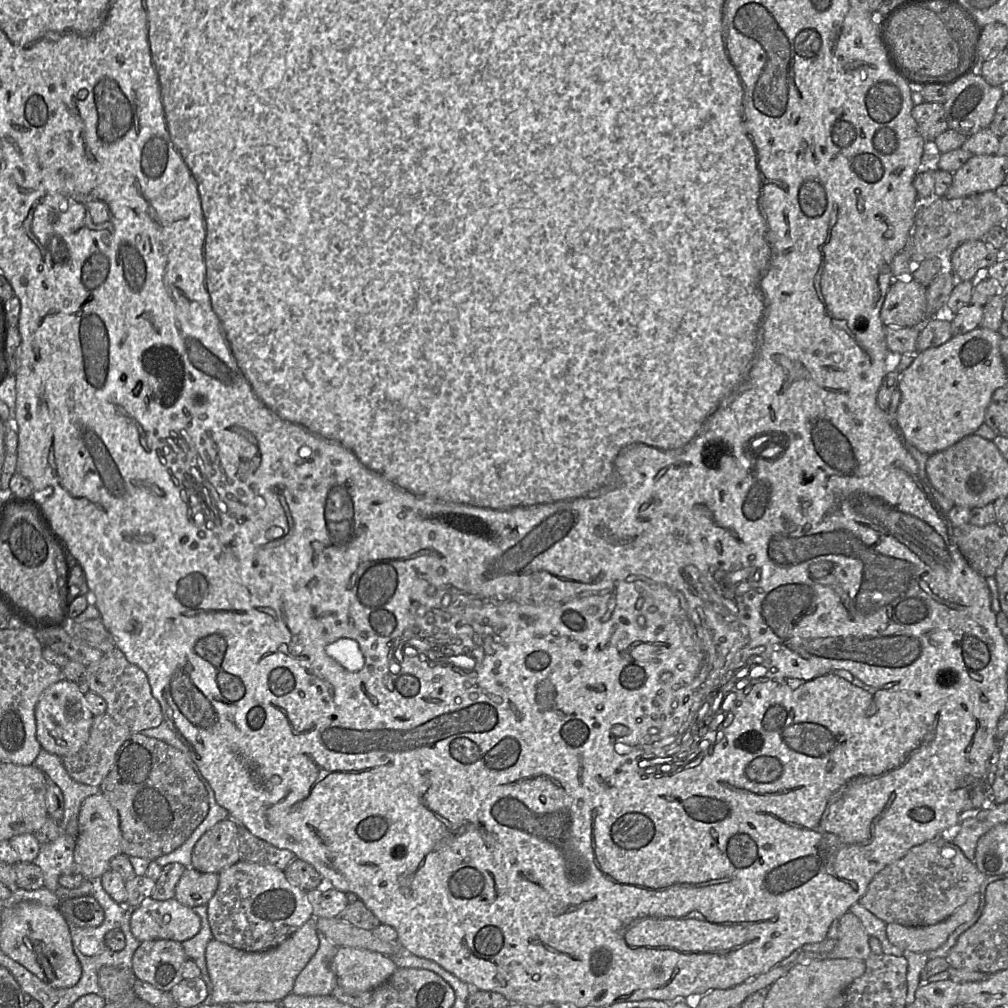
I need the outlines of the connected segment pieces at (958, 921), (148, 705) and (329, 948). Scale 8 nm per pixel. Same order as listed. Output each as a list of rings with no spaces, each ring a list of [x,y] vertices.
[[[976,893],[948,918],[930,926],[911,927],[888,923],[886,924],[887,938],[903,951],[929,953],[942,946],[960,925],[972,919],[979,903],[980,893]]]
[[[118,648],[105,652],[100,661],[87,666],[86,682],[91,691],[105,700],[106,713],[132,733],[158,727],[164,721],[161,706],[152,695],[145,672],[130,663]]]
[[[317,932],[319,947],[313,959],[297,976],[292,994],[298,996],[330,995],[338,987],[337,978],[332,970],[332,960],[338,947],[324,934]]]

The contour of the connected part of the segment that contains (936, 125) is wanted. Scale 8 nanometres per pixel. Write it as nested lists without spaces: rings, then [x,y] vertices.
[[[923,102],[913,107],[912,116],[928,144],[933,144],[935,138],[948,129],[943,104]]]

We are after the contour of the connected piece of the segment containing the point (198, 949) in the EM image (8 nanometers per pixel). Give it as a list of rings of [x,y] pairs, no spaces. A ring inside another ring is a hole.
[[[201,905],[192,908],[194,912],[200,917],[201,928],[200,931],[192,938],[185,940],[182,943],[185,953],[192,959],[201,971],[201,978],[204,980],[208,996],[212,994],[212,983],[207,969],[205,951],[208,942],[213,939],[210,929],[207,906]]]

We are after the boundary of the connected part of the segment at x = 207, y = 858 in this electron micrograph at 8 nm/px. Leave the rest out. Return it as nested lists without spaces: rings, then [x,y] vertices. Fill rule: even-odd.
[[[232,815],[216,823],[195,844],[191,866],[203,873],[217,873],[241,860],[238,830],[243,826]]]

